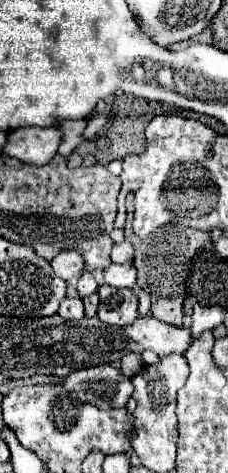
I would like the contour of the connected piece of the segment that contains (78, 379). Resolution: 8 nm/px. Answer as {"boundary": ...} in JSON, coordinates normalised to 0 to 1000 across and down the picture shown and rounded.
{"boundary":[[[425,772],[329,784],[241,814],[268,814],[285,827],[329,831],[346,848],[399,852],[434,865],[539,860],[583,831],[575,801],[487,772]]]}

